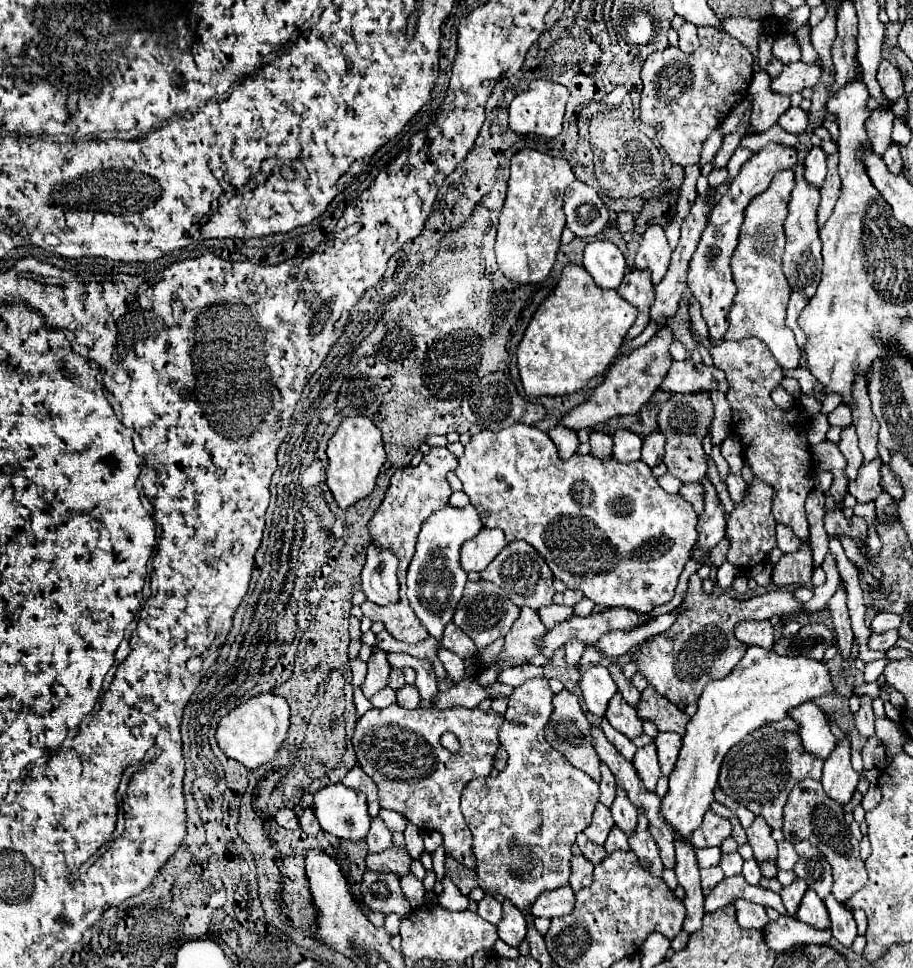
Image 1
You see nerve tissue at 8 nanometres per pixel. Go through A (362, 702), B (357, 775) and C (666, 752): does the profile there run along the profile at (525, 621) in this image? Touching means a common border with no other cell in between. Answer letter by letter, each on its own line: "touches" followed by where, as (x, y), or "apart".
A: apart
B: apart
C: apart

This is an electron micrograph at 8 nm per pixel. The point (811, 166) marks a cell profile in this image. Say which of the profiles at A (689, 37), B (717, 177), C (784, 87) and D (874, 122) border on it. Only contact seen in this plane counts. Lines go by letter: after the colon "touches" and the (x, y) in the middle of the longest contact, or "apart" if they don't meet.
A: apart
B: apart
C: apart
D: apart

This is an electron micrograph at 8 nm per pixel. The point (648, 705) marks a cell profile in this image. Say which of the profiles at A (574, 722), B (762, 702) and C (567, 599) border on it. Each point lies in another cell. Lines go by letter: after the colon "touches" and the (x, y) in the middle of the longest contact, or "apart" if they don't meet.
A: apart
B: touches (685, 727)
C: apart

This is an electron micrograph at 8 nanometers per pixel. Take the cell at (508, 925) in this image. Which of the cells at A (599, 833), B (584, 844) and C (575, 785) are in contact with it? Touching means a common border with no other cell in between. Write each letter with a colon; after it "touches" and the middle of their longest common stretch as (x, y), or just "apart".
A: apart
B: apart
C: touches (515, 906)

